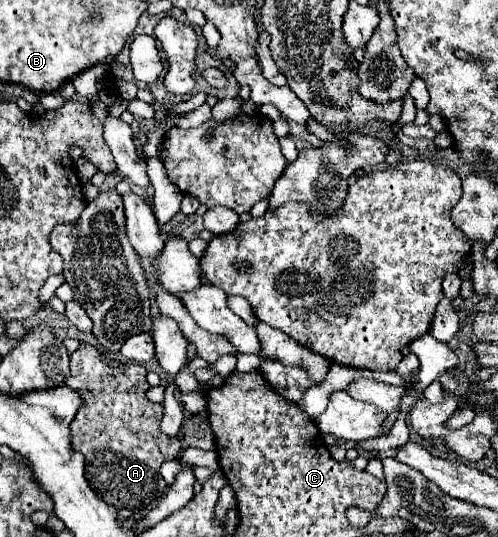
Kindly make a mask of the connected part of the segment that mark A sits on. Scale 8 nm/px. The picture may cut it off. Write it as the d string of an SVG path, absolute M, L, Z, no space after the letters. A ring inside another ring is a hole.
M80 343L80 347L70 355L70 377L66 385L80 391L80 395L84 395L84 407L80 407L74 421L70 423L72 449L86 457L86 479L92 491L108 505L114 505L118 511L118 519L126 521L134 513L156 505L164 497L166 481L160 475L160 465L164 461L176 459L178 453L182 451L182 445L178 437L168 437L158 427L162 417L162 405L152 403L146 397L146 389L150 387L146 381L146 373L148 373L146 367L132 361L116 361L114 367L104 359L106 353L88 343ZM90 363L98 363L98 365L90 369Z

